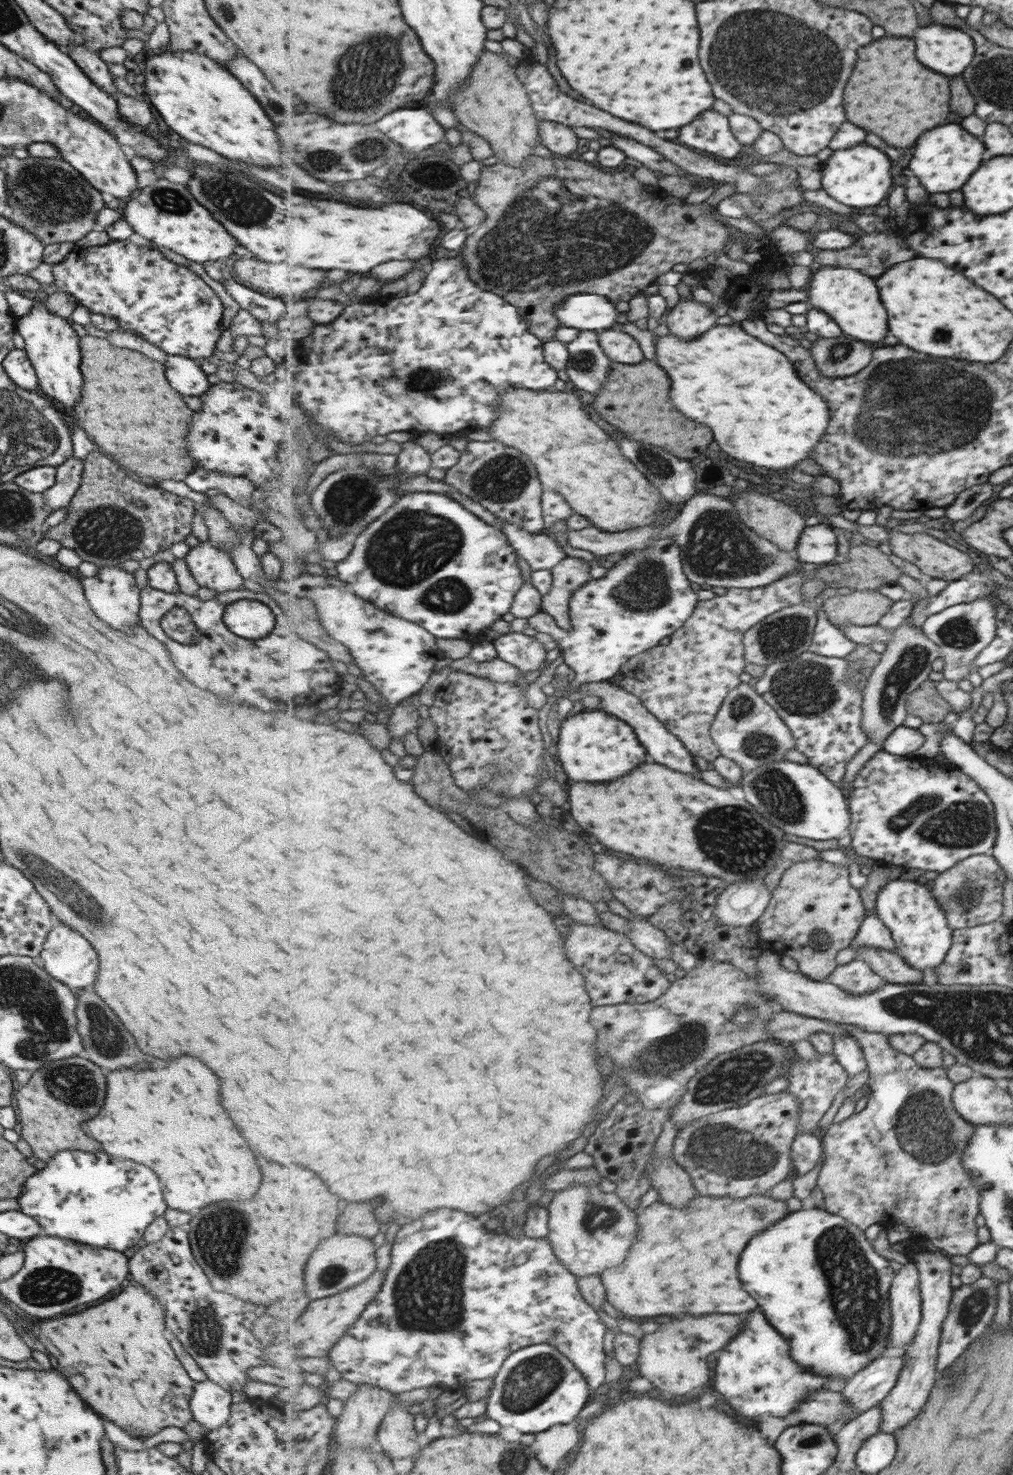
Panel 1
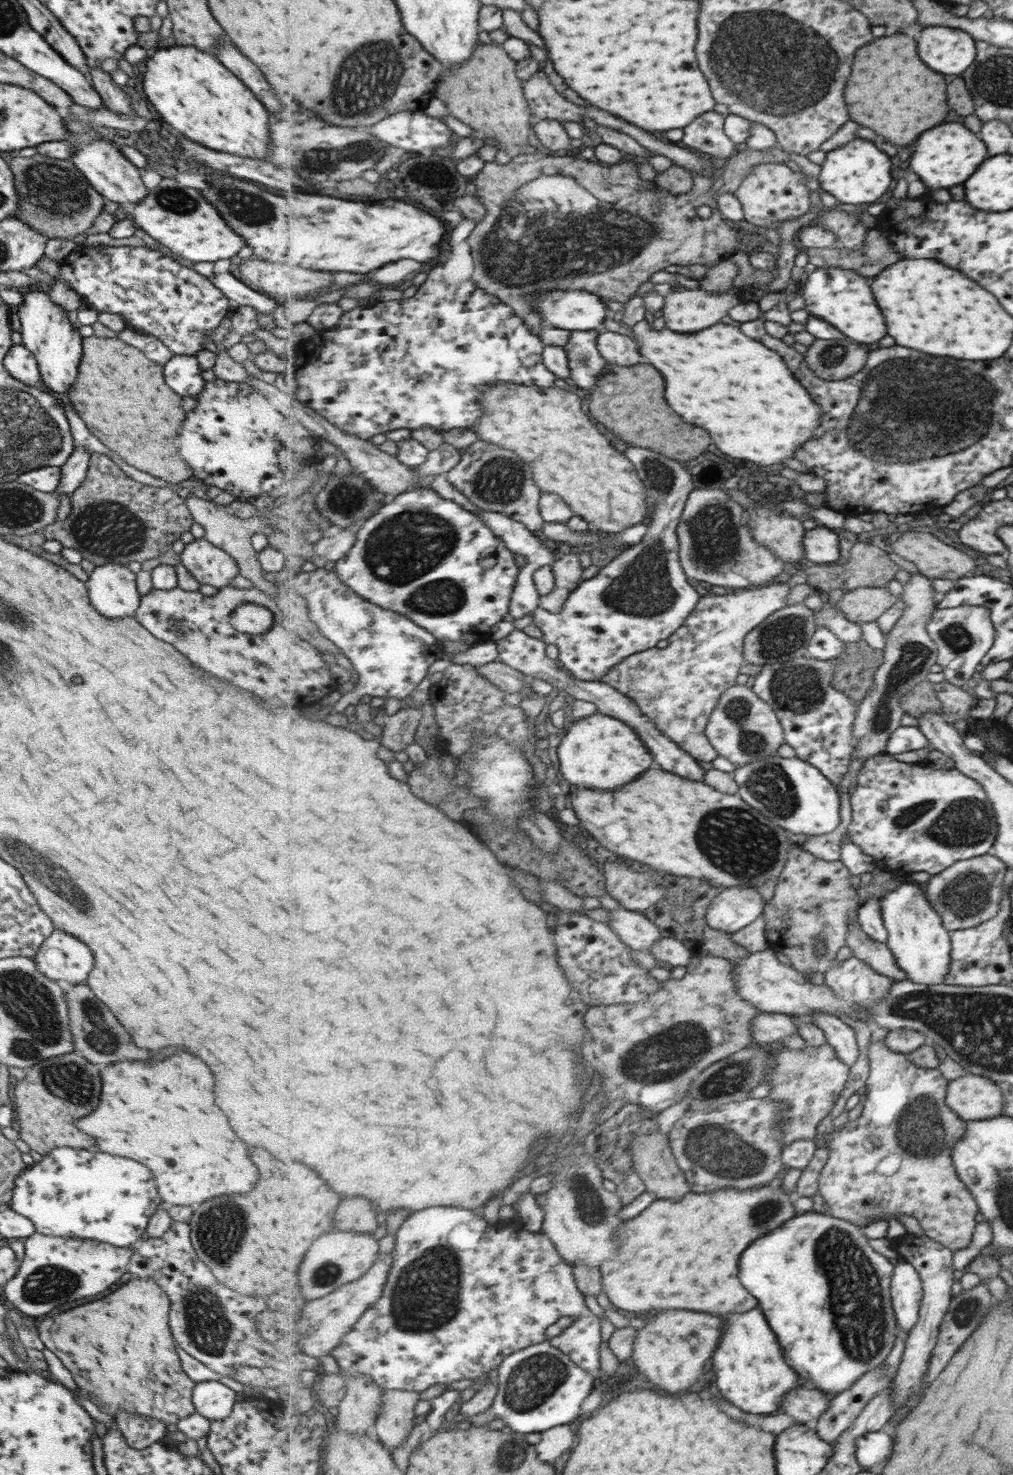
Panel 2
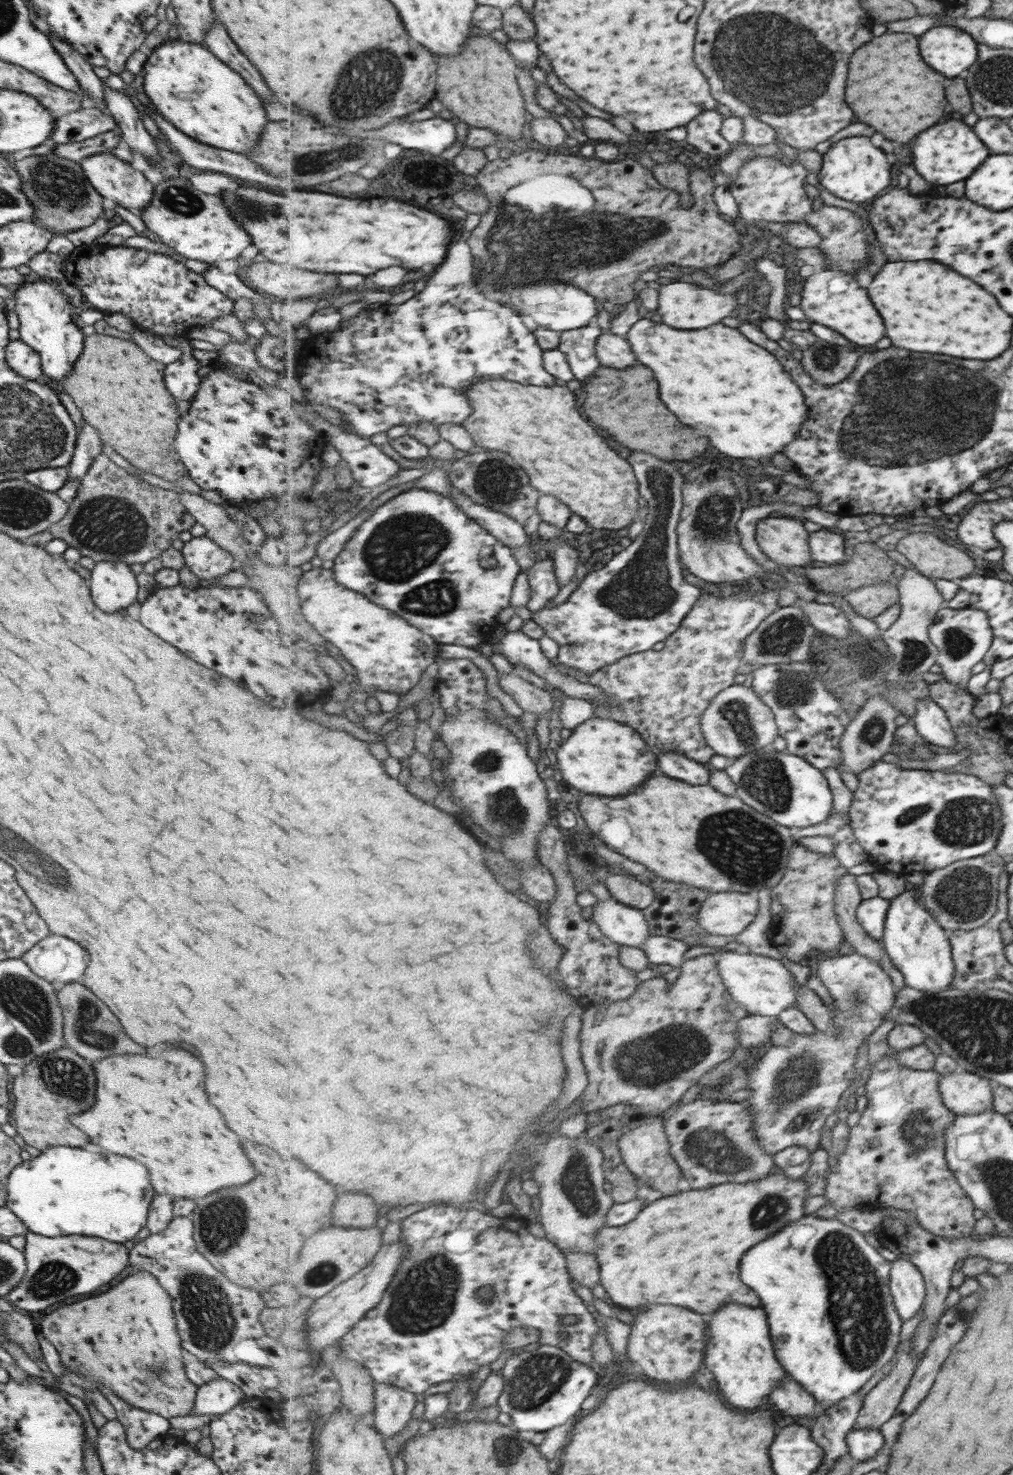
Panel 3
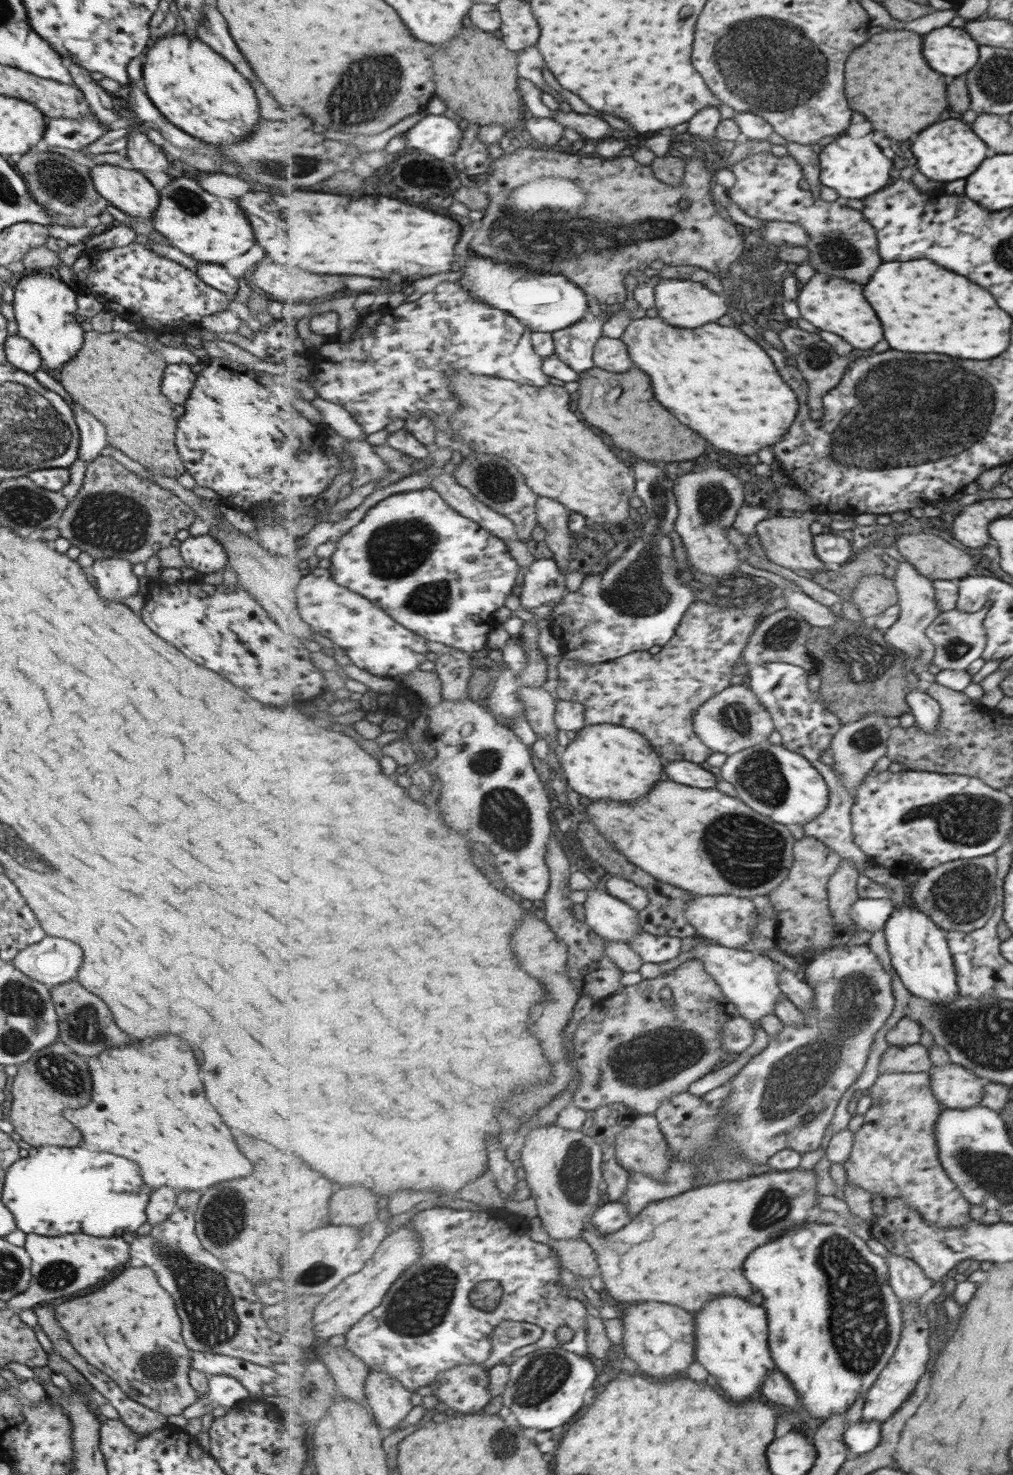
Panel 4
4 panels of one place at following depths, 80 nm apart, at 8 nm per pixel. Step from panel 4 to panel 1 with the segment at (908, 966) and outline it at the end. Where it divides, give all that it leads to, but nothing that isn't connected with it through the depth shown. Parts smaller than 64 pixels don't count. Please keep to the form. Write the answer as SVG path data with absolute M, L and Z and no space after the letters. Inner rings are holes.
M892 879L878 893L877 914L890 928L897 952L911 967L935 980L935 970L944 964L949 953L951 929L945 910L941 909L936 897L932 895L930 883L922 879Z

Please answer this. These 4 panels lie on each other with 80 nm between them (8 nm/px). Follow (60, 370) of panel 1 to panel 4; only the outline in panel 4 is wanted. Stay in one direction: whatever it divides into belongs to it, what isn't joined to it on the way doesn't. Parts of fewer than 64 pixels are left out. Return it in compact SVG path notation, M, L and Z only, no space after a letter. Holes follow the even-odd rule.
M26 272L12 282L12 311L17 324L17 334L28 340L38 350L42 368L60 370L81 348L82 334L75 313L76 291L68 287L58 275Z

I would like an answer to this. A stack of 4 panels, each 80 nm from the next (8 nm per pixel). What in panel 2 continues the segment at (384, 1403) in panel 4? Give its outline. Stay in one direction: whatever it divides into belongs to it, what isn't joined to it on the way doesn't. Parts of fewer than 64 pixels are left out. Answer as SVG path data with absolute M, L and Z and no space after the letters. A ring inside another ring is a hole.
M383 1390L383 1409L375 1424L378 1440L390 1451L399 1448L411 1434L418 1414L421 1394L403 1390Z

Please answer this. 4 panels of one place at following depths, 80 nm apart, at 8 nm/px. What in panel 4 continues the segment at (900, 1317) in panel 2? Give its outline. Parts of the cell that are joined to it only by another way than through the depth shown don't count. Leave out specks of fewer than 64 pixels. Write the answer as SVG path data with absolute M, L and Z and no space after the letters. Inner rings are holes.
M891 1252L886 1259L890 1270L890 1283L902 1302L903 1310L910 1304L917 1303L934 1285L934 1280L913 1259Z

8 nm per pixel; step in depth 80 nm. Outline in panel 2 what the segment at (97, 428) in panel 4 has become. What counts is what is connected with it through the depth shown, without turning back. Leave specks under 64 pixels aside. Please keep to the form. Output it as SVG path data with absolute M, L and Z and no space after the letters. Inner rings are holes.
M74 448L73 453L67 461L60 466L60 479L57 489L53 491L53 496L59 500L60 495L70 496L75 488L79 487L86 475L89 463L89 454L85 448Z

